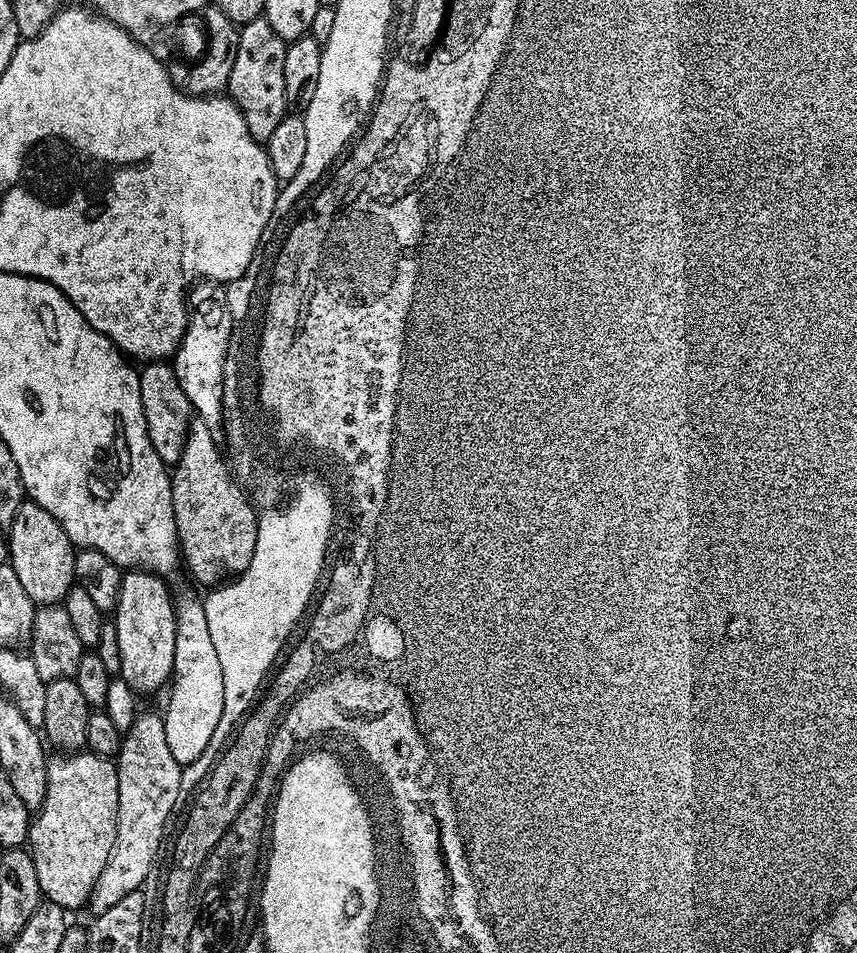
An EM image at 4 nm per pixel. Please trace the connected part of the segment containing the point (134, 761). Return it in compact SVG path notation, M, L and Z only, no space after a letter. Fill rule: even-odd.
M134 720L128 732L123 733L120 753L115 757L118 774L118 814L114 846L110 846L110 858L94 882L94 890L88 895L87 911L99 914L110 910L126 898L126 894L141 891L157 853L160 827L176 796L177 777L182 766L174 760L166 742L164 724L140 724Z

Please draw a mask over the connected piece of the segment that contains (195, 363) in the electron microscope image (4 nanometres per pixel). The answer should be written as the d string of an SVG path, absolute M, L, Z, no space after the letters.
M193 295L190 300L190 315L188 329L184 332L182 342L176 348L174 367L178 382L186 392L186 398L192 404L193 413L209 424L219 423L224 418L224 351L226 337L231 334L232 324L230 310L224 298L215 300L212 296Z

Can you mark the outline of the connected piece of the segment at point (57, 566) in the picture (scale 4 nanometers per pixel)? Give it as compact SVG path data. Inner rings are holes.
M25 502L18 506L18 514L14 514L14 522L7 530L8 559L29 598L36 606L60 604L64 601L76 578L74 558L77 549L70 542L66 530L58 526L54 514L46 514L42 506Z

